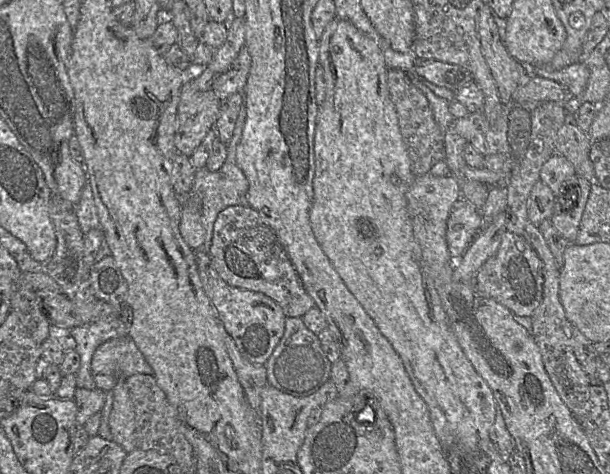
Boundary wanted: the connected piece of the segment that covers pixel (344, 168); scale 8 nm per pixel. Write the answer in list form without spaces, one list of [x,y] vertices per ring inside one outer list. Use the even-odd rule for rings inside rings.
[[[335,18],[331,21],[322,35],[319,46],[319,63],[324,69],[326,85],[325,100],[318,108],[317,125],[314,138],[315,175],[313,179],[314,198],[309,212],[310,224],[316,240],[326,254],[332,266],[337,271],[346,287],[362,305],[366,313],[374,320],[383,336],[390,342],[400,356],[405,370],[410,377],[416,392],[425,402],[434,432],[446,452],[451,447],[463,447],[465,451],[493,450],[493,425],[496,415],[496,401],[492,390],[476,372],[470,361],[463,353],[454,334],[449,328],[447,316],[442,307],[436,290],[435,280],[429,267],[422,258],[421,249],[414,237],[411,220],[408,214],[407,191],[416,176],[411,169],[411,162],[405,143],[402,139],[395,106],[390,98],[387,85],[388,68],[384,54],[376,42],[357,29],[351,22]]]

